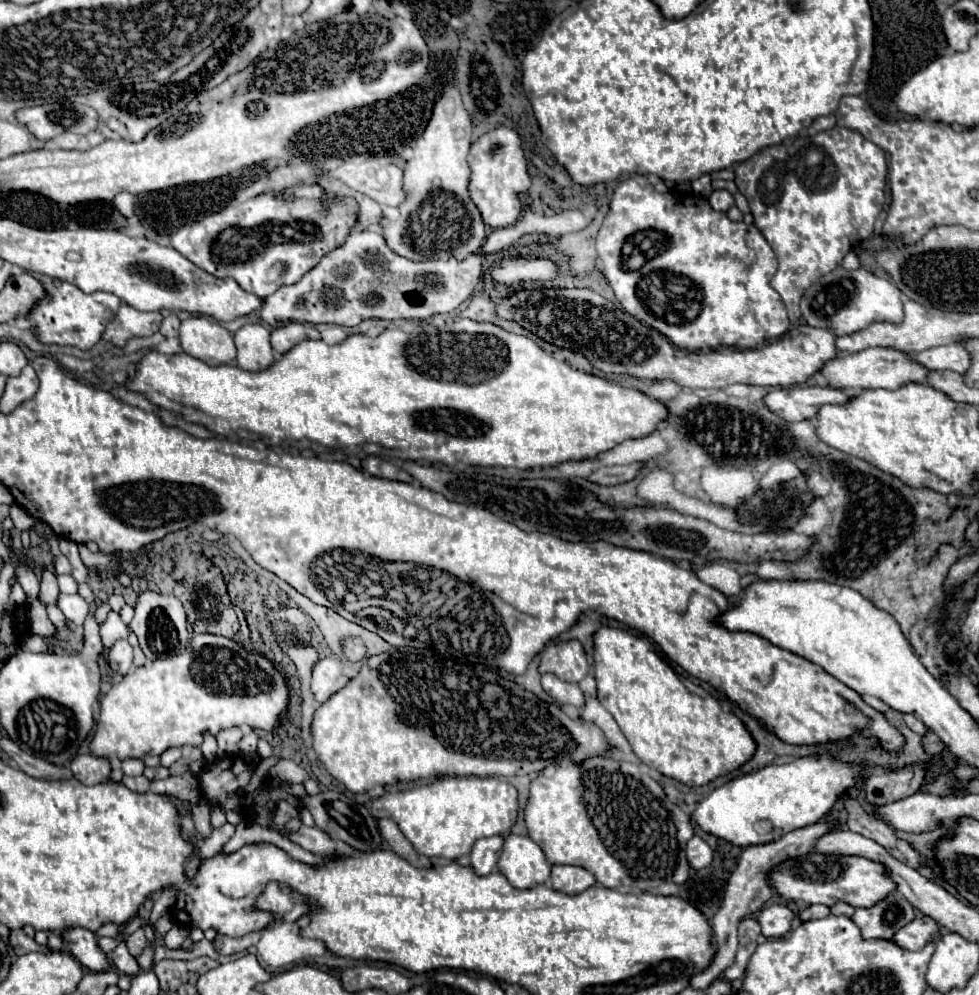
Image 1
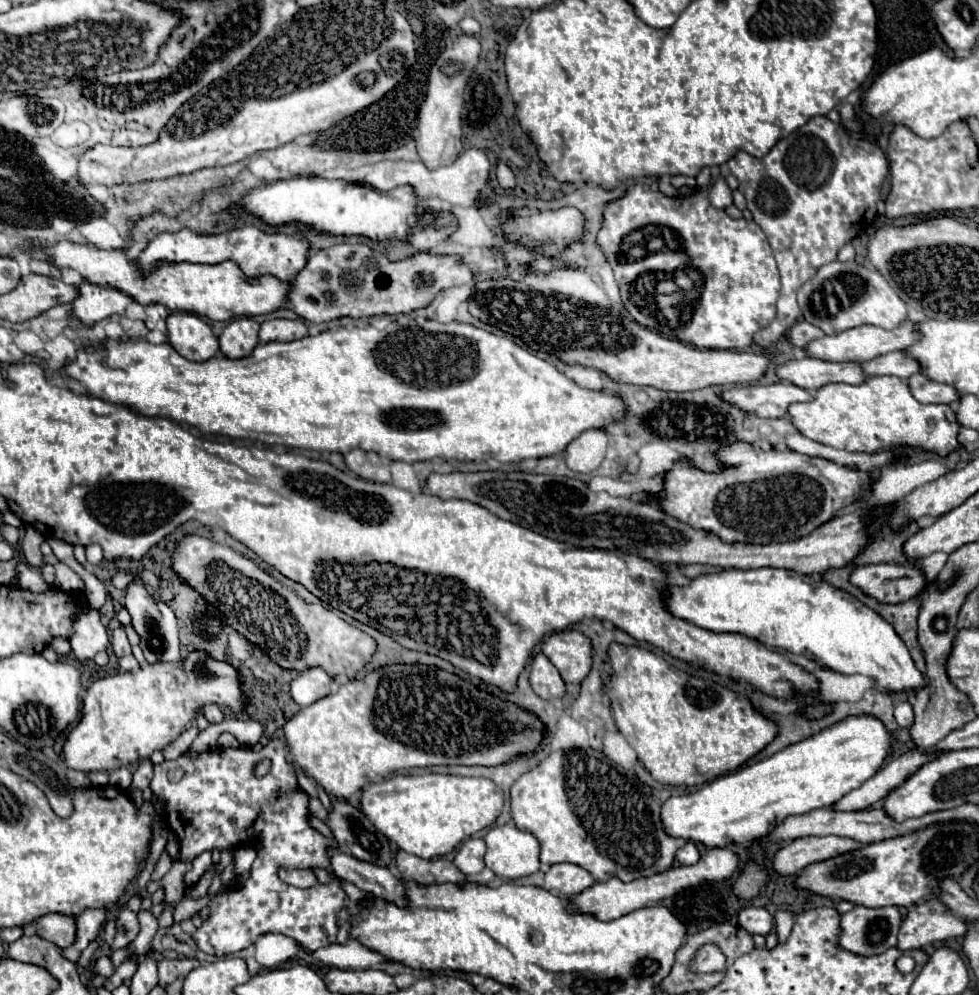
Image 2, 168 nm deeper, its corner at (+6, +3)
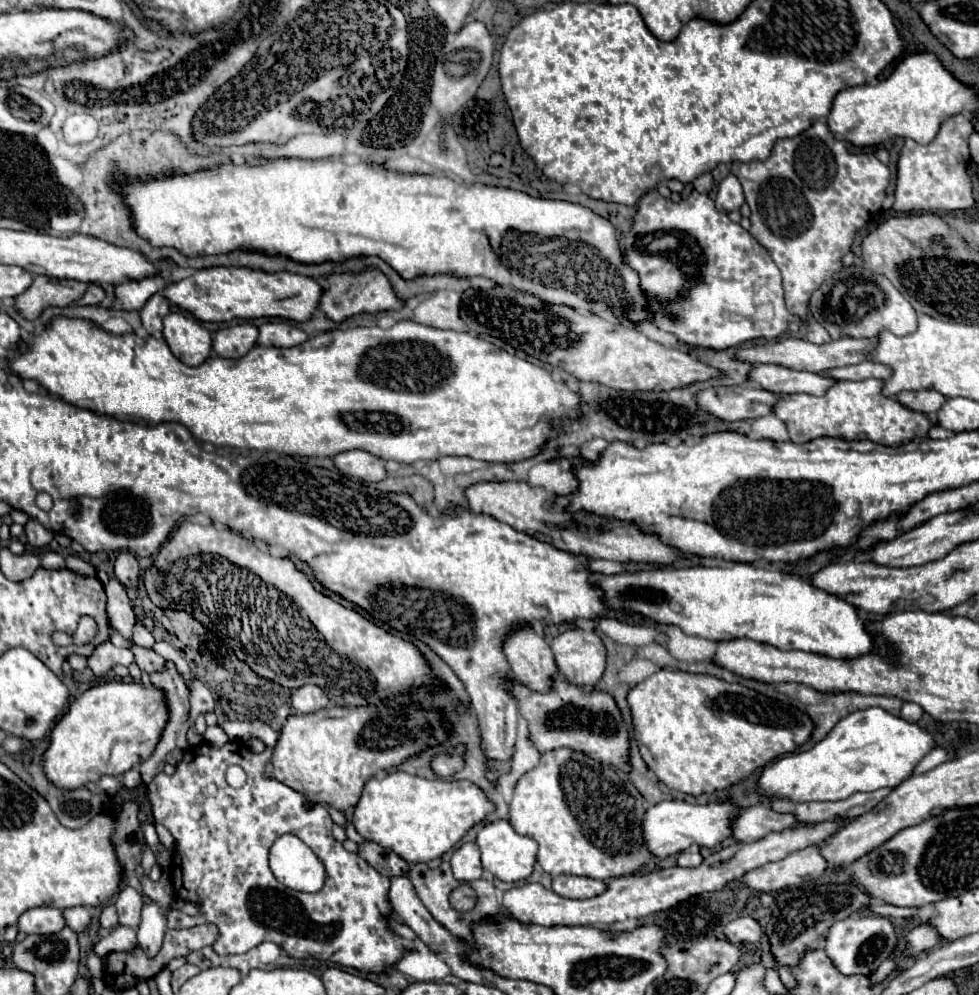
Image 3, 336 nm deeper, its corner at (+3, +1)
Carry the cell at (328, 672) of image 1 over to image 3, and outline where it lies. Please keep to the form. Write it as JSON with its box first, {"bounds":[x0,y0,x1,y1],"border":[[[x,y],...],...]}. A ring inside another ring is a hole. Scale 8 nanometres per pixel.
{"bounds":[292,685,330,713],"border":[[[302,685],[292,693],[292,707],[296,713],[312,713],[330,707],[330,699],[318,685]]]}

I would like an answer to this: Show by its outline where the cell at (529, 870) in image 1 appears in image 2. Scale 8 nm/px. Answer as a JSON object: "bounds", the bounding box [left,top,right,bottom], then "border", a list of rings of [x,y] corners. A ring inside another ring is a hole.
{"bounds":[483,823,539,879],"border":[[[507,823],[507,825],[495,825],[487,831],[487,835],[483,837],[485,845],[487,845],[487,853],[485,853],[485,865],[499,877],[507,877],[507,879],[521,879],[521,877],[529,877],[533,873],[539,871],[539,841],[527,833],[517,829],[515,825]]]}

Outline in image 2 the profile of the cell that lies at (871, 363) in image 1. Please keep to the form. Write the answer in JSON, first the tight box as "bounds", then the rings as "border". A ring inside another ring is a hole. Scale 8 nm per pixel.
{"bounds":[775,359,865,391],"border":[[[791,359],[775,369],[779,381],[797,385],[807,391],[817,391],[825,383],[849,383],[857,385],[865,381],[865,375],[857,363],[829,363],[819,359]]]}

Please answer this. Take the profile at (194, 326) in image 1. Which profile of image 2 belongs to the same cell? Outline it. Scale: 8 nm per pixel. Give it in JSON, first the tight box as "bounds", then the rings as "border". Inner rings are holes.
{"bounds":[167,313,219,361],"border":[[[171,313],[167,319],[167,337],[173,349],[189,361],[205,361],[219,353],[217,337],[193,313]]]}

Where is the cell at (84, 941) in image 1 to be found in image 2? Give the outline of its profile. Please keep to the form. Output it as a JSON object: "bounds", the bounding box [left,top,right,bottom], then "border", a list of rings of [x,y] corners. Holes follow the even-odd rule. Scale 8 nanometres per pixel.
{"bounds":[35,913,75,947],"border":[[[47,913],[39,919],[35,919],[37,935],[57,943],[59,947],[69,947],[75,941],[75,919],[61,913]]]}

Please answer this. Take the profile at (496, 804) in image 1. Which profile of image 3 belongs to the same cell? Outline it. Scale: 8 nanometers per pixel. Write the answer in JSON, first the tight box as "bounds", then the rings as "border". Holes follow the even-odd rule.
{"bounds":[352,771,494,865],"border":[[[396,771],[388,773],[384,779],[370,779],[364,785],[352,823],[364,839],[390,847],[396,855],[414,865],[442,857],[458,845],[468,829],[484,821],[494,809],[486,793],[470,781],[424,779]]]}

